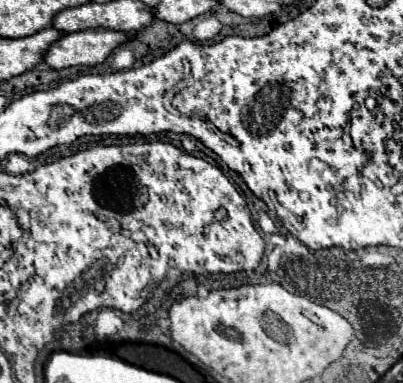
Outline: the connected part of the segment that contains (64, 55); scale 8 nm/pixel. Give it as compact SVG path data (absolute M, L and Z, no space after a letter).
M82 30L64 34L48 46L42 62L52 70L62 70L68 66L92 66L104 62L110 52L128 42L128 36L112 30Z

